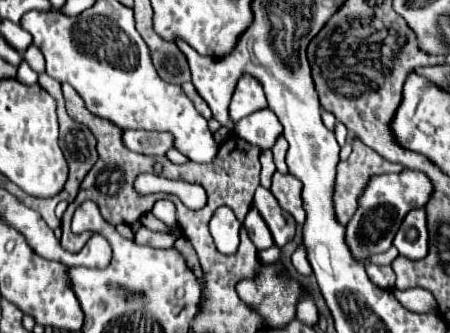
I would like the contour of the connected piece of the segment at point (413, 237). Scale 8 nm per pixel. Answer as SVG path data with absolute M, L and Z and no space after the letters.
M413 209L405 215L395 233L393 245L399 255L407 259L423 259L427 255L427 225L423 209Z

